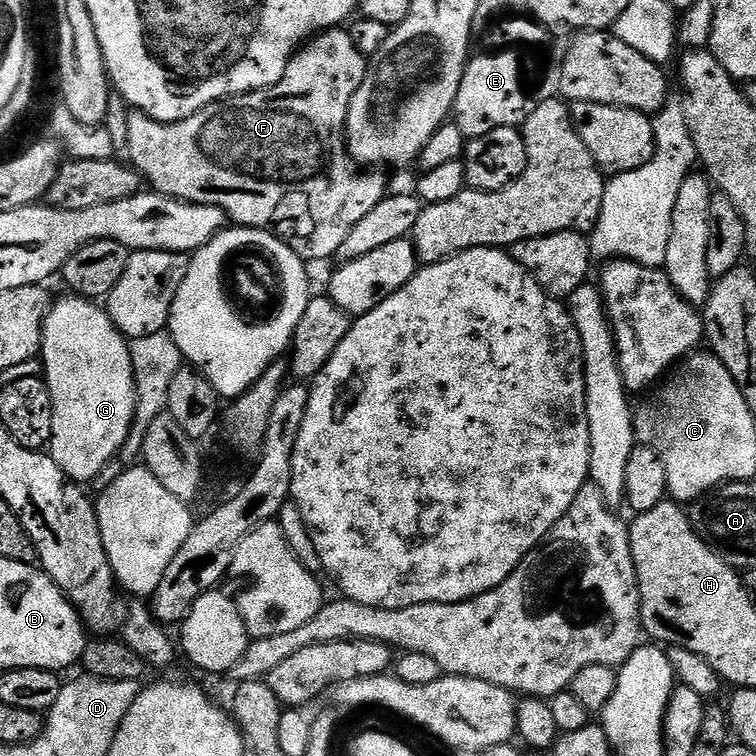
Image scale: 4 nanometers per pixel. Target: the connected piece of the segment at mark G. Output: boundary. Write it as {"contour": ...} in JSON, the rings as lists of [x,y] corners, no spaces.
{"contour":[[[75,294],[60,300],[48,309],[44,320],[44,341],[40,344],[44,372],[42,379],[52,399],[52,439],[50,454],[54,462],[72,482],[90,482],[106,466],[117,459],[120,448],[130,434],[135,418],[136,390],[129,341],[113,326],[107,311],[99,303]]]}

